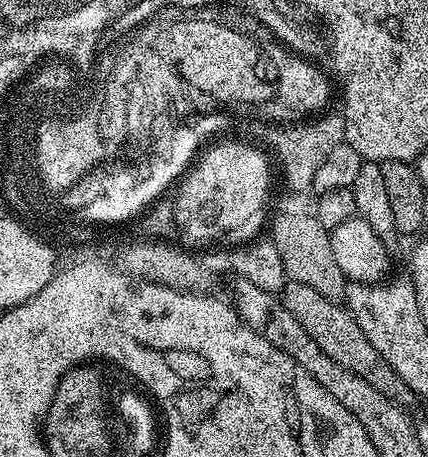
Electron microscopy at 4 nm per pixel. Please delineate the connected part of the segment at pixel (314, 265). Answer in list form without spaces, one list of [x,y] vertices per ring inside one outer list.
[[[289,191],[286,194],[275,207],[269,238],[277,245],[288,280],[307,284],[330,299],[340,300],[347,280],[331,250],[330,232],[317,220],[316,196],[309,191]]]

